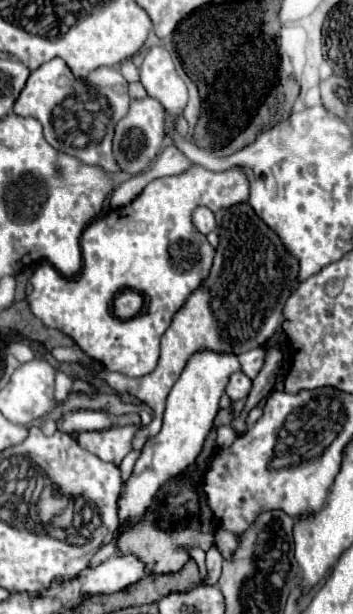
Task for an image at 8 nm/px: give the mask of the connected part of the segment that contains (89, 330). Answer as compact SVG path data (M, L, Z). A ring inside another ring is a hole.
M193 165L181 175L151 181L133 203L117 211L111 211L101 219L95 219L85 229L81 237L83 269L79 271L79 275L65 277L49 263L43 263L33 273L31 279L33 293L31 297L27 295L27 303L31 305L33 315L39 317L47 327L59 329L65 335L69 335L91 359L101 361L107 367L107 371L117 371L127 377L143 377L151 373L159 359L161 335L169 327L173 315L187 303L189 295L195 289L199 289L211 273L215 249L211 247L207 237L195 229L191 219L193 211L199 205L205 205L209 209L223 209L223 205L237 205L245 203L247 199L249 199L249 183L239 169L215 173L205 167ZM125 289L133 289L145 295L147 299L145 313L139 313L131 319L119 319L113 315L111 311L113 299Z

